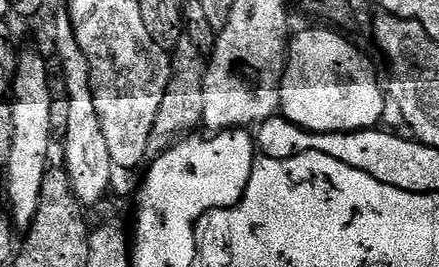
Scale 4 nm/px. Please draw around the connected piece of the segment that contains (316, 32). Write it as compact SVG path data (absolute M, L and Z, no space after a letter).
M314 26L291 37L284 79L280 81L280 112L283 119L307 132L362 132L372 130L384 116L386 88L376 77L372 64L347 40L346 35L328 26Z

